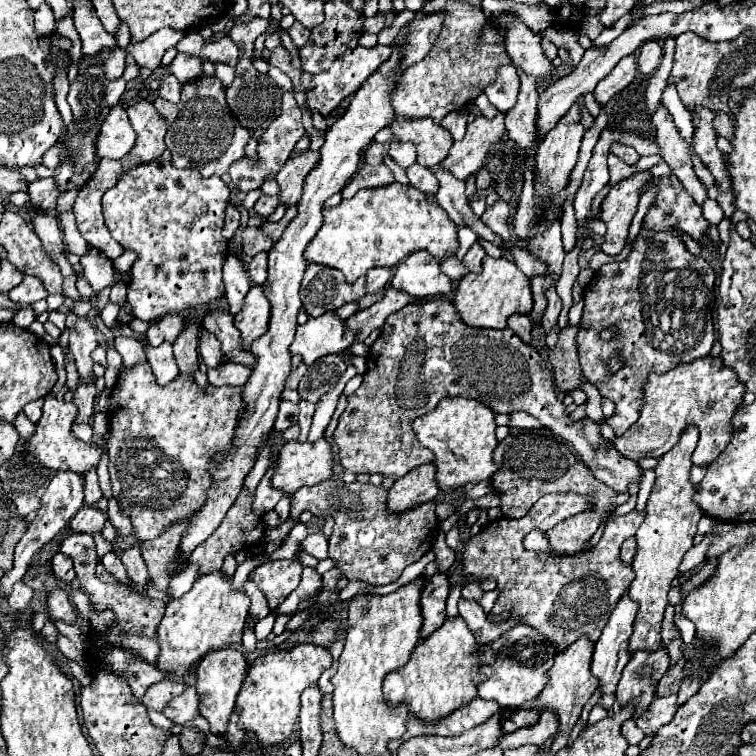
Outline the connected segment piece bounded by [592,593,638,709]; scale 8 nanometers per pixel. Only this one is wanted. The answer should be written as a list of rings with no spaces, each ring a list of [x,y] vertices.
[[[624,593],[624,595],[620,597],[620,601],[616,603],[614,611],[610,613],[610,619],[608,619],[606,627],[602,629],[600,639],[596,641],[596,649],[594,649],[594,657],[592,657],[592,673],[600,679],[600,691],[602,691],[602,701],[600,701],[600,705],[602,705],[604,709],[612,709],[614,691],[616,691],[616,685],[618,685],[618,681],[620,681],[620,675],[622,675],[624,667],[628,665],[628,661],[632,659],[630,649],[628,649],[628,639],[630,639],[630,635],[632,635],[632,623],[634,623],[636,611],[638,611],[638,603],[632,601],[628,593]]]

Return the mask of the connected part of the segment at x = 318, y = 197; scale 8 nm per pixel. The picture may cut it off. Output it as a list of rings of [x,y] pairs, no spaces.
[[[394,49],[392,57],[382,63],[382,67],[370,77],[366,79],[366,83],[358,89],[358,93],[352,97],[348,111],[326,131],[326,143],[322,145],[320,153],[320,161],[314,167],[314,171],[310,171],[310,175],[306,177],[304,183],[304,195],[300,199],[300,207],[298,207],[298,215],[296,219],[286,227],[286,231],[282,233],[282,237],[274,243],[274,247],[268,251],[268,279],[264,283],[264,295],[270,301],[272,309],[270,309],[270,323],[268,323],[268,331],[258,337],[250,351],[256,357],[256,367],[248,379],[248,383],[244,385],[242,391],[242,407],[238,413],[238,423],[236,423],[236,431],[232,437],[232,445],[226,451],[222,461],[212,459],[208,465],[208,473],[212,477],[212,485],[206,491],[206,503],[192,515],[188,529],[182,535],[180,547],[184,553],[180,553],[178,561],[170,563],[170,573],[174,573],[188,557],[190,553],[206,539],[212,535],[214,529],[218,529],[218,525],[222,523],[224,515],[228,513],[228,509],[232,507],[234,499],[240,495],[242,483],[246,479],[246,475],[250,473],[250,469],[254,467],[258,453],[262,449],[262,445],[266,443],[268,433],[272,431],[272,425],[276,421],[276,413],[278,413],[278,403],[280,403],[280,393],[284,389],[284,383],[292,371],[292,363],[290,363],[290,343],[294,339],[294,331],[296,331],[296,315],[300,311],[300,297],[298,297],[298,289],[300,289],[300,281],[304,277],[306,271],[306,259],[302,259],[306,245],[314,239],[314,235],[318,233],[318,229],[324,223],[322,217],[322,205],[328,197],[332,197],[334,193],[340,193],[344,189],[344,185],[348,183],[348,179],[358,171],[358,161],[360,161],[360,151],[364,147],[368,147],[368,143],[372,141],[372,137],[384,129],[390,119],[394,117],[394,109],[390,107],[390,87],[394,87],[394,79],[396,73],[392,75],[392,71],[398,65],[398,49]]]

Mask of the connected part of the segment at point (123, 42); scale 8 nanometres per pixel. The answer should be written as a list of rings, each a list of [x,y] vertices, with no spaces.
[[[120,23],[118,25],[114,37],[116,37],[116,43],[118,43],[120,49],[126,49],[128,47],[128,43],[130,43],[130,29],[126,27],[126,23]]]

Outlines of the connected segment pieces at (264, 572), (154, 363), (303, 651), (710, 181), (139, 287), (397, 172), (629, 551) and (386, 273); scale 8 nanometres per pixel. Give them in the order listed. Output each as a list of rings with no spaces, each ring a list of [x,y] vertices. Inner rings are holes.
[[[272,561],[258,567],[252,581],[268,597],[270,609],[278,607],[300,583],[302,565],[298,561]]]
[[[162,343],[158,347],[150,347],[144,345],[146,355],[148,355],[148,363],[156,375],[158,385],[166,385],[170,383],[180,371],[178,365],[174,361],[174,353],[172,353],[172,343]]]
[[[296,645],[290,651],[272,651],[248,665],[246,679],[236,697],[238,727],[252,733],[262,747],[282,743],[292,735],[292,727],[300,711],[300,695],[310,683],[316,683],[324,669],[332,665],[332,655],[326,647]]]
[[[692,155],[691,160],[693,162],[694,170],[697,177],[705,186],[707,186],[706,188],[709,189],[709,187],[715,183],[714,177],[708,171],[708,169],[703,166],[701,159],[697,155]]]
[[[166,149],[162,157],[146,167],[134,167],[120,177],[120,181],[104,193],[102,207],[106,217],[106,227],[112,237],[124,249],[136,249],[138,261],[132,267],[132,281],[128,285],[128,303],[136,319],[152,321],[166,313],[180,313],[184,309],[202,309],[212,299],[224,295],[222,263],[228,255],[226,239],[222,237],[224,211],[228,207],[228,185],[212,175],[210,179],[198,175],[194,169],[178,169],[170,161],[170,151]]]
[[[388,154],[384,155],[384,163],[392,171],[396,182],[398,182],[402,185],[409,185],[409,181],[406,176],[406,170],[404,170],[400,166],[396,165],[396,163],[394,163],[394,161],[392,161],[392,159],[389,157]]]
[[[630,537],[630,539],[624,541],[622,551],[620,551],[620,557],[622,557],[622,561],[624,561],[626,565],[630,565],[632,559],[634,559],[634,555],[636,555],[636,539]]]
[[[386,267],[370,269],[368,271],[368,293],[380,291],[388,283],[390,277],[392,277],[392,269],[386,269]]]

